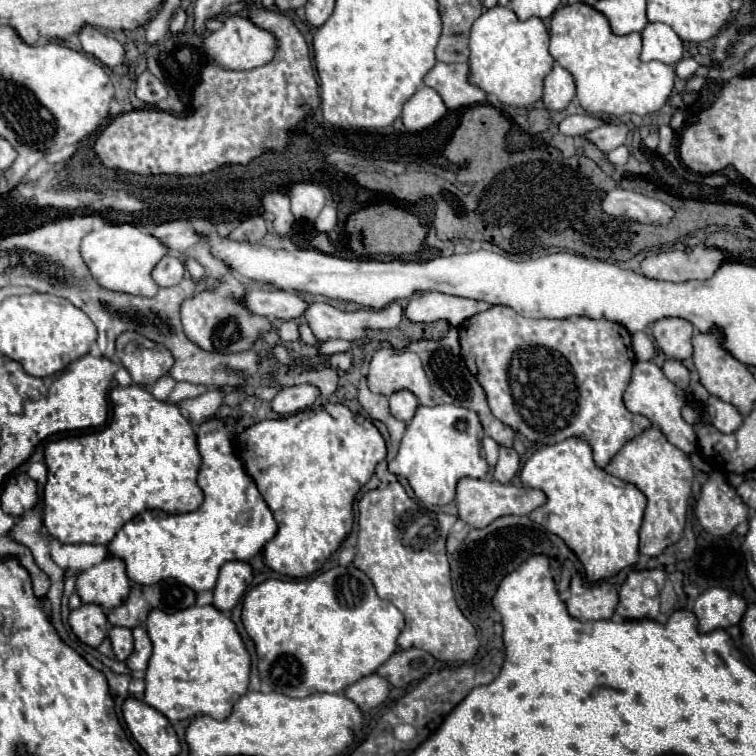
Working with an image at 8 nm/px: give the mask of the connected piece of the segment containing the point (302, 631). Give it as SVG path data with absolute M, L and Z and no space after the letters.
M346 565L342 569L332 567L310 579L268 579L256 585L244 597L242 623L256 645L260 679L272 685L272 691L290 697L306 697L322 691L344 693L346 687L360 677L376 673L376 669L398 649L396 639L404 627L404 615L390 601L376 595L366 573L354 565Z

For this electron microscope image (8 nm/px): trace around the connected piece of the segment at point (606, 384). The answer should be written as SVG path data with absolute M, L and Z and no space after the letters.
M494 305L466 319L458 327L458 333L466 367L486 391L494 417L534 443L550 445L568 437L580 437L592 445L594 461L604 469L628 441L652 427L644 415L634 415L624 407L622 395L636 357L630 347L630 333L614 321L588 317L526 319L510 307Z

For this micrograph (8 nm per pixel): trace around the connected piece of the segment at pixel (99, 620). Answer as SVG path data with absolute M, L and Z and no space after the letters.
M82 605L80 609L74 609L70 613L68 623L82 643L86 643L90 647L98 647L106 635L108 619L106 619L102 607Z

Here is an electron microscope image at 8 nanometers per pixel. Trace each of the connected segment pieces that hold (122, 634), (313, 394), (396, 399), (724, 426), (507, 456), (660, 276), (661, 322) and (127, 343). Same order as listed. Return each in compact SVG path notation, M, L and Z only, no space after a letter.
M112 627L110 641L112 641L112 649L114 649L118 661L126 661L130 657L130 653L134 651L132 631L126 627Z
M294 385L294 387L284 387L282 391L278 391L278 395L272 401L272 409L278 415L294 415L298 411L304 411L306 407L310 407L316 399L320 397L318 387L314 385Z
M402 389L402 391L392 393L392 395L388 397L388 401L390 401L390 411L392 411L392 415L394 415L396 419L404 421L404 423L408 423L408 421L414 417L414 411L416 411L416 407L418 407L418 401L416 401L414 393L408 391L408 389Z
M714 395L708 397L706 411L708 411L714 427L718 427L718 431L726 431L726 433L736 431L744 419L734 405L730 405L730 403L722 401L720 397L714 397Z
M500 447L500 457L494 467L494 479L500 483L510 483L520 469L520 457L512 447Z
M694 247L686 251L670 251L652 255L642 261L642 273L658 281L690 281L710 279L720 263L726 261L726 253L708 247Z
M658 319L652 325L652 335L658 347L670 359L684 361L692 357L692 335L694 325L686 319Z
M124 331L116 339L116 355L136 385L154 385L174 365L172 353L140 333Z

